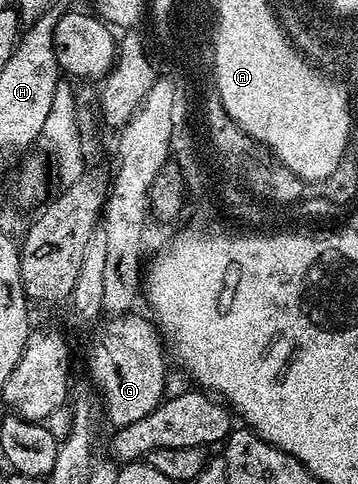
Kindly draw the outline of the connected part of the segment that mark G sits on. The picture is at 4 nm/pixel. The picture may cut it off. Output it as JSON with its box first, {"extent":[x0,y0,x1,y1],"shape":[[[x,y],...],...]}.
{"extent":[87,311,166,427],"shape":[[[136,311],[113,316],[93,335],[92,346],[88,349],[87,376],[102,398],[103,412],[107,420],[112,420],[113,426],[116,427],[135,423],[138,419],[150,415],[150,411],[159,407],[160,402],[166,397],[166,349],[153,322],[147,316],[144,317],[139,317]]]}

